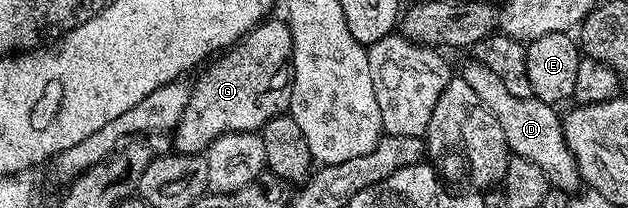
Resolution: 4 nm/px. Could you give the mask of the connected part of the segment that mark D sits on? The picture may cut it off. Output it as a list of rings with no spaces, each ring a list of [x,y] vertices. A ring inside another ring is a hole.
[[[471,59],[468,65],[461,69],[461,75],[469,87],[473,87],[477,99],[485,103],[485,107],[497,119],[501,132],[505,134],[505,143],[508,150],[516,157],[533,159],[541,171],[545,171],[548,181],[552,186],[564,191],[575,191],[580,188],[581,178],[577,159],[573,151],[569,151],[567,140],[563,134],[563,122],[561,120],[560,110],[553,105],[547,105],[544,101],[537,100],[536,97],[526,97],[517,99],[517,95],[509,95],[505,83],[501,83],[501,78],[489,71],[481,62]],[[573,189],[573,190],[571,190]]]

